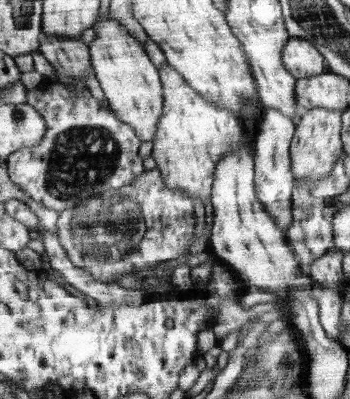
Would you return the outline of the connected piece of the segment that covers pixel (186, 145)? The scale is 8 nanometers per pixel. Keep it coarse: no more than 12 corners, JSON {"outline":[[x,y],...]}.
{"outline":[[176,68],[151,157],[174,191],[211,199],[241,120]]}

